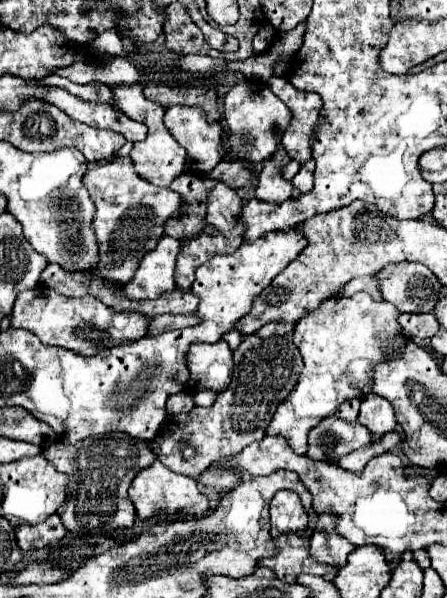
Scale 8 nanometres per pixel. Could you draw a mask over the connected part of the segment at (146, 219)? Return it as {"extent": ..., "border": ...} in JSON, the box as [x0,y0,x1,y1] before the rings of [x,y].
{"extent":[83,157,183,285],"border":[[[115,157],[103,165],[91,165],[83,177],[83,183],[97,207],[93,229],[99,241],[99,265],[91,273],[125,285],[133,279],[143,255],[155,249],[167,219],[179,215],[183,205],[181,197],[171,189],[155,187],[137,177],[129,157]]]}

